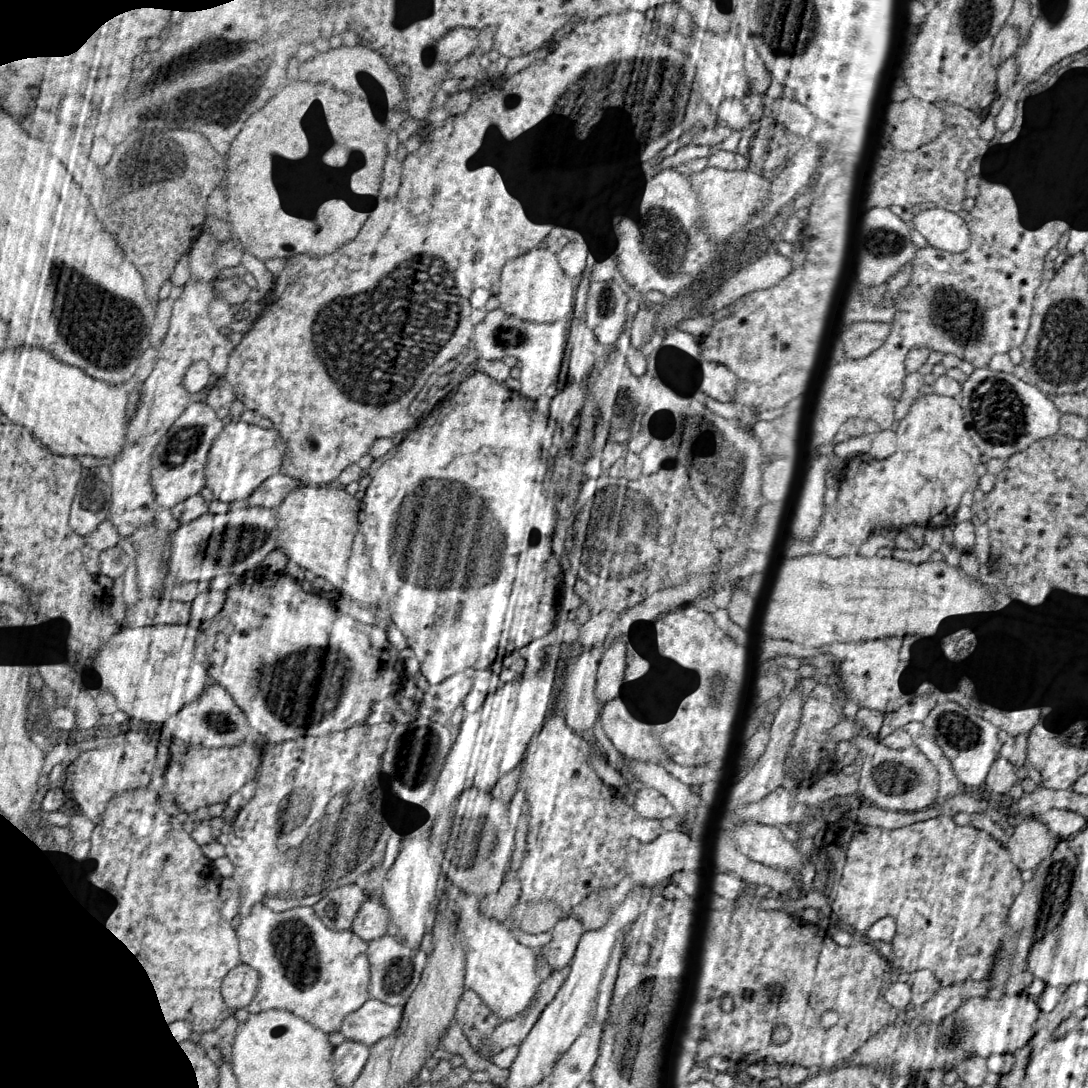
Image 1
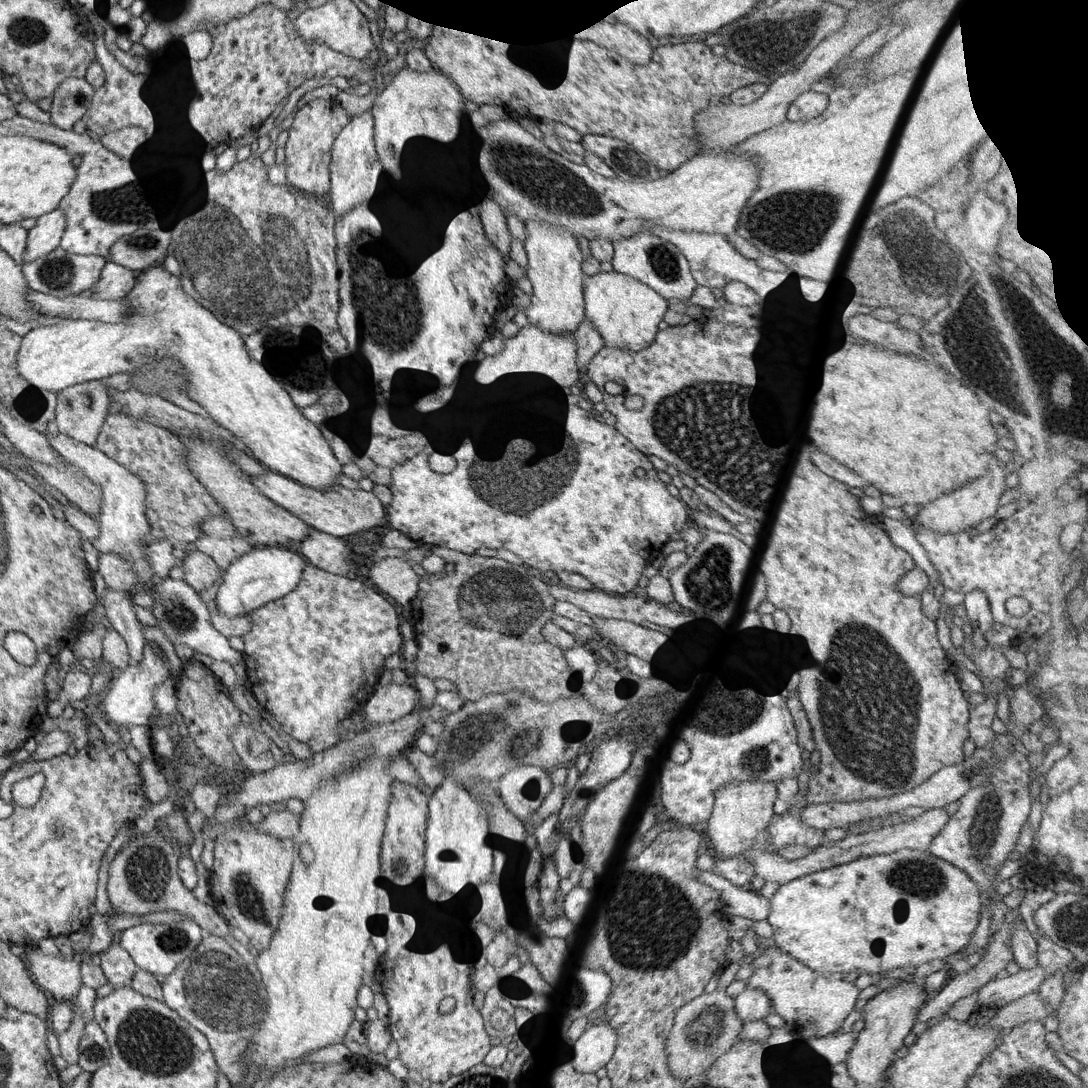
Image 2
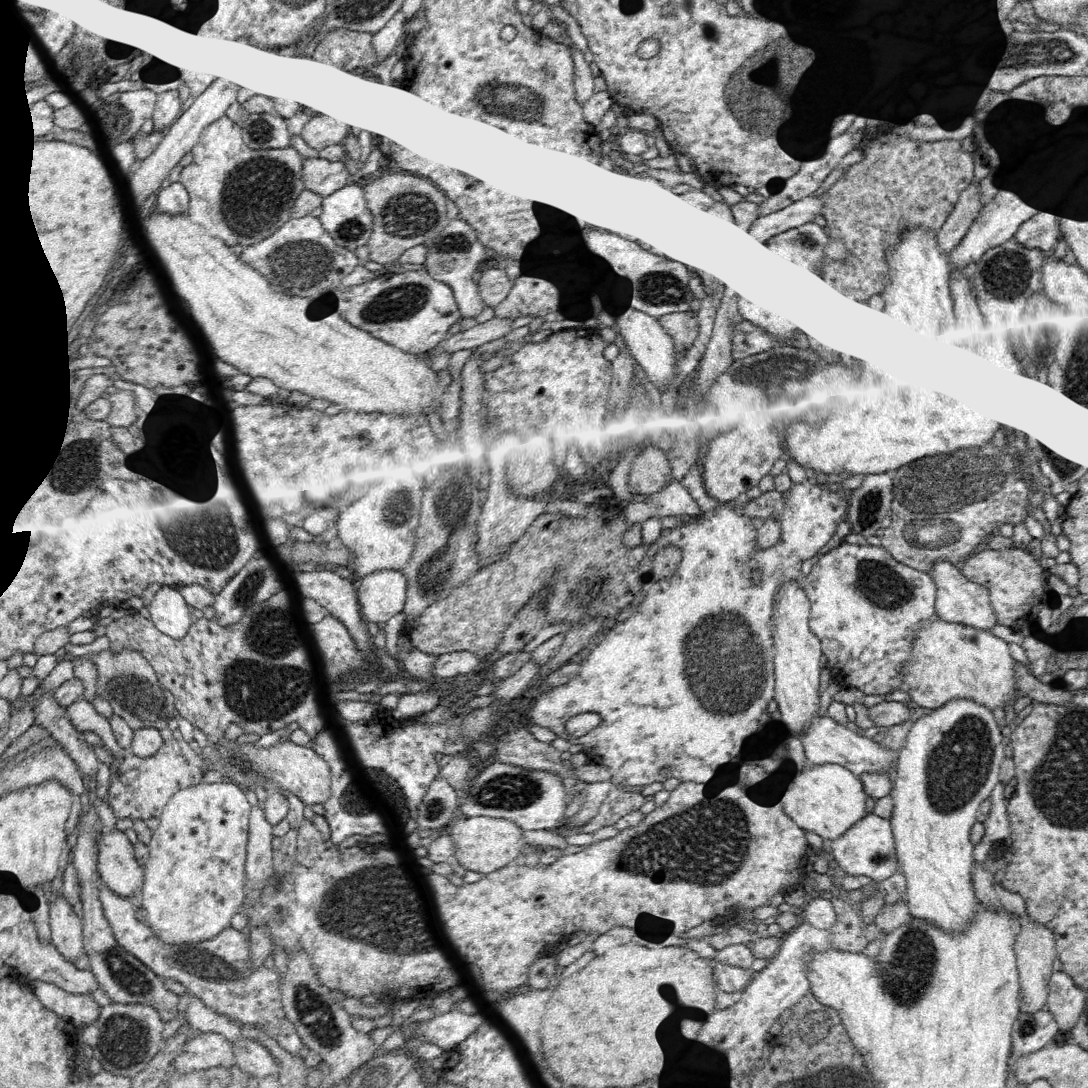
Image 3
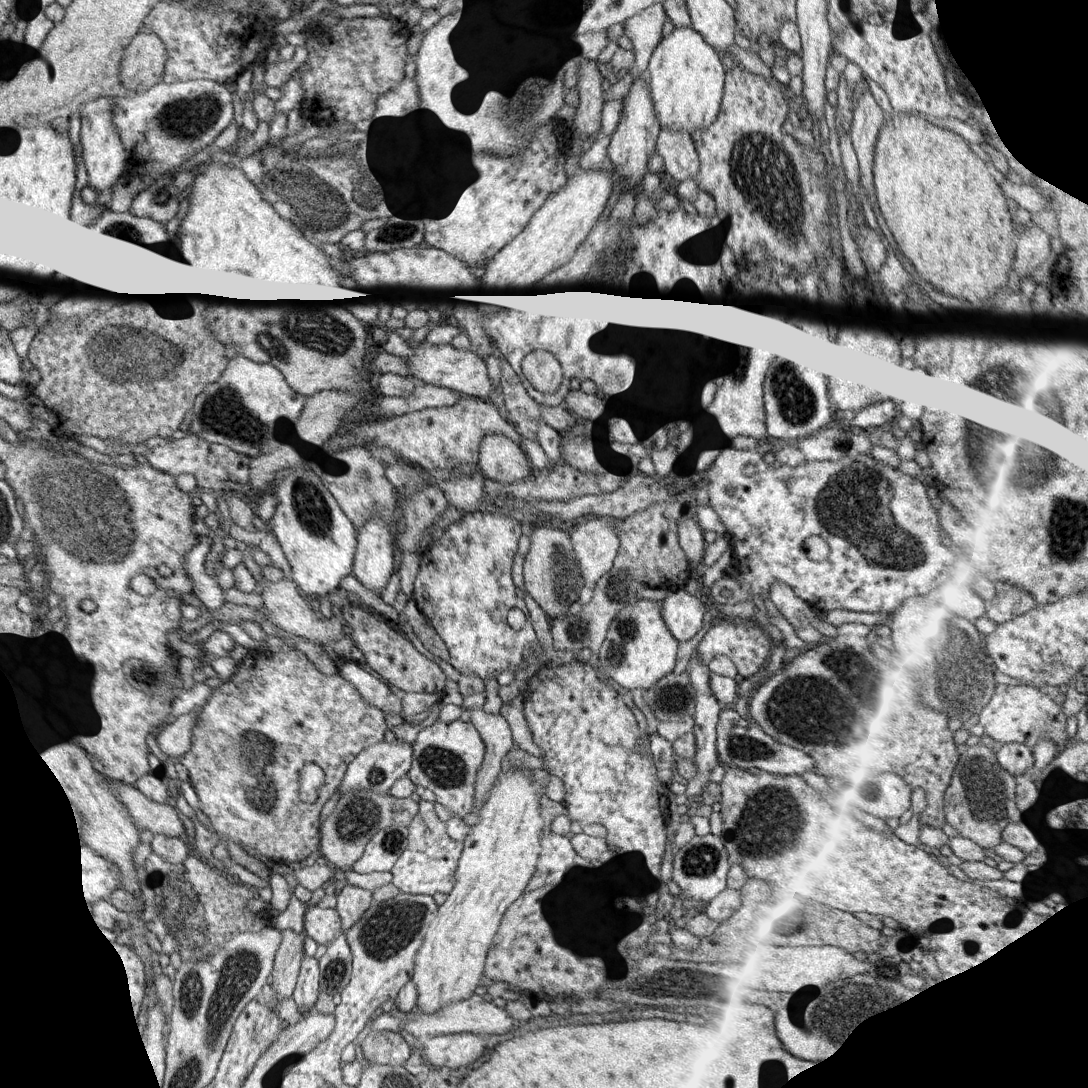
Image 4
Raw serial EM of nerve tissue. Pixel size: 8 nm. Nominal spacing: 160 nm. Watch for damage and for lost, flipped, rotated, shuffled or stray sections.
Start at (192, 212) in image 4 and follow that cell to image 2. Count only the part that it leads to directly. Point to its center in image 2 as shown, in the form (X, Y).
(69, 352)

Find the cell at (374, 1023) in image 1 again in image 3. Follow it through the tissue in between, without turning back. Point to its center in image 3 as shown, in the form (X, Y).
(1064, 283)

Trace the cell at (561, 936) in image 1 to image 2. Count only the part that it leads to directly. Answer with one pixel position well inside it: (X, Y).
(121, 489)

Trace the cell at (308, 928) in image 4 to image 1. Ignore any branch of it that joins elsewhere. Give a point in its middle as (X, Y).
(1032, 839)

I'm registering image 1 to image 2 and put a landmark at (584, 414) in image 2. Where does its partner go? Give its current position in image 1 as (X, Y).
(383, 478)

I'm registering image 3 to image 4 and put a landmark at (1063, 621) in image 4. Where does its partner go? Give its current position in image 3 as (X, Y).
(210, 871)

